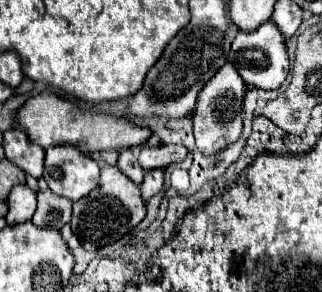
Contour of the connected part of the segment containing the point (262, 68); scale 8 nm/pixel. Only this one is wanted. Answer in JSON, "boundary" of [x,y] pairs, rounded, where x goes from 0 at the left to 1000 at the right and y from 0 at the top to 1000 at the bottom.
{"boundary":[[[845,72],[814,79],[801,106],[739,106],[739,120],[720,140],[720,168],[708,188],[708,209],[733,229],[739,257],[758,271],[770,298],[801,298],[801,305],[863,305],[888,257],[894,257],[894,182],[888,182],[888,134],[876,113],[857,99]]]}

